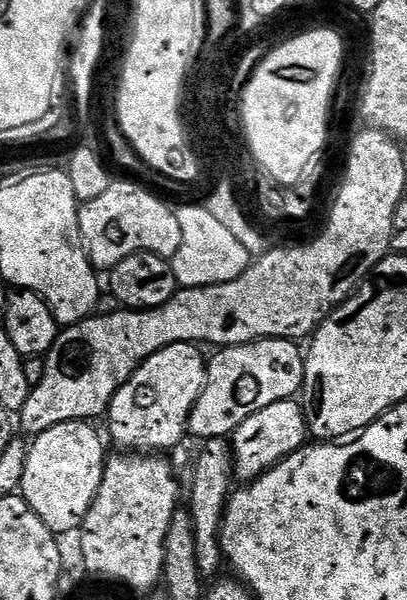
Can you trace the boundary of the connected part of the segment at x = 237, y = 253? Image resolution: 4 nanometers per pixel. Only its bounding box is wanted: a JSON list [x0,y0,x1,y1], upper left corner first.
[170,206,247,288]

